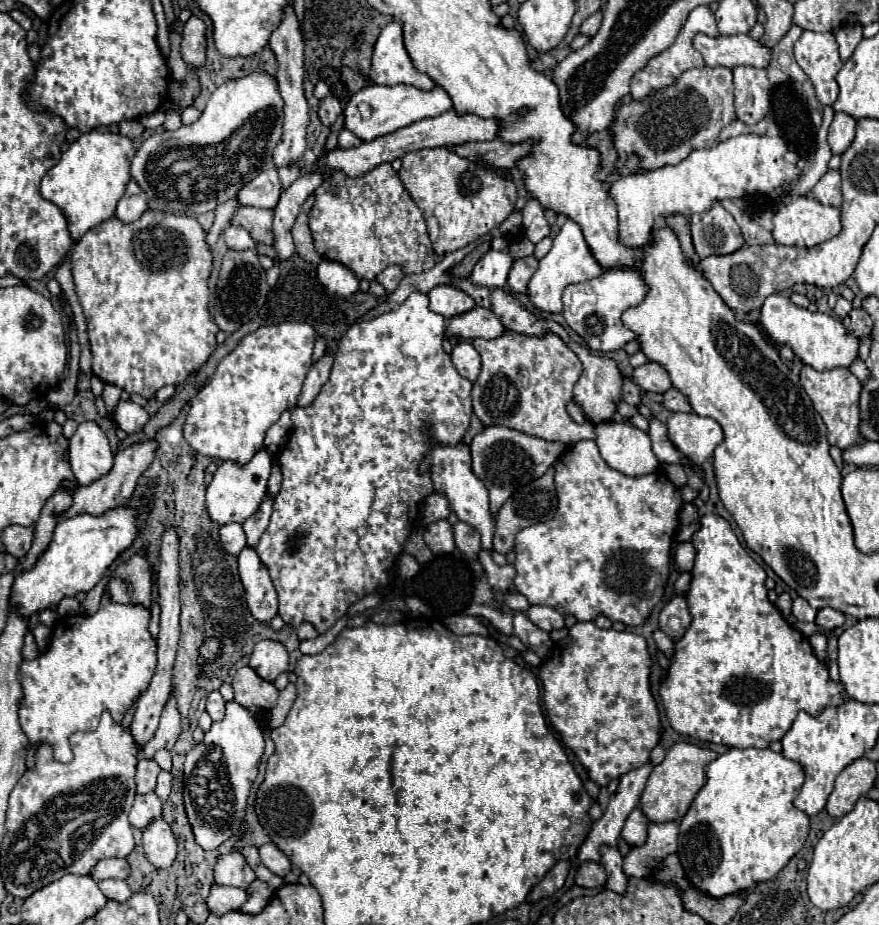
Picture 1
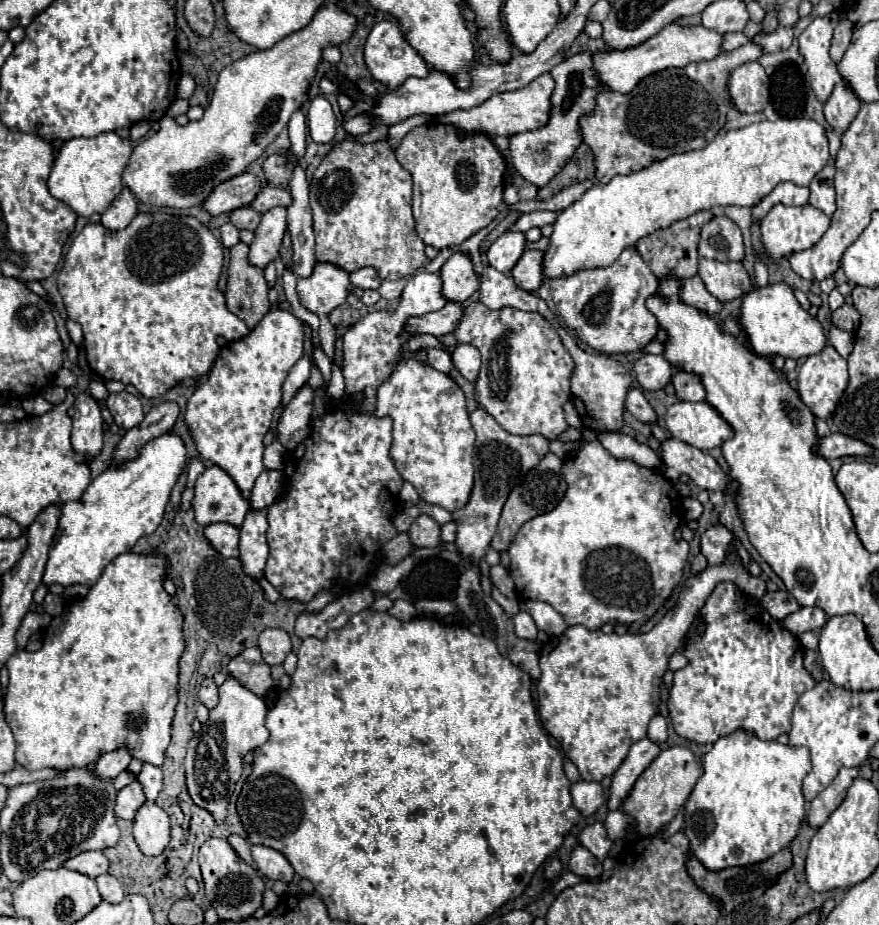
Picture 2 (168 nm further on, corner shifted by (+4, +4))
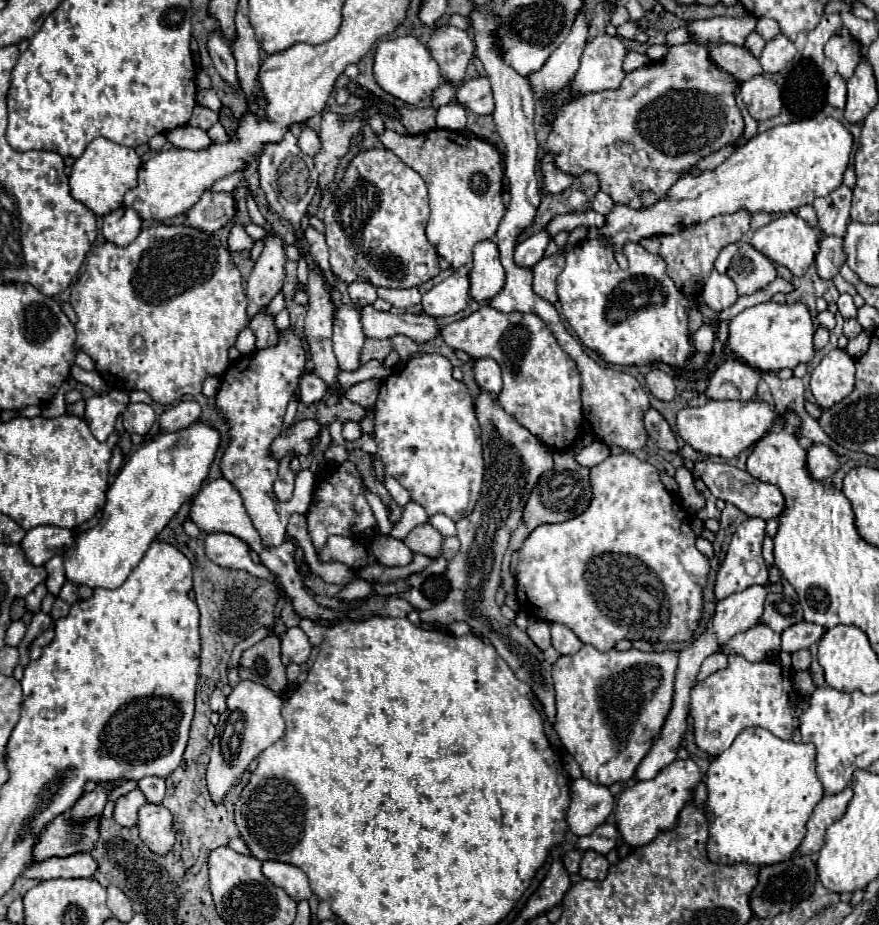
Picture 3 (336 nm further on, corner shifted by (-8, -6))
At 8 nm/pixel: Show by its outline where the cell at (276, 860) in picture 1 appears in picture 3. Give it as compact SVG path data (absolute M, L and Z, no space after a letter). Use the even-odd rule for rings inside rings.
M267 860L267 862L263 862L263 874L275 886L281 886L293 900L303 900L303 898L309 900L309 896L311 896L309 880L307 880L305 872L299 870L297 866Z

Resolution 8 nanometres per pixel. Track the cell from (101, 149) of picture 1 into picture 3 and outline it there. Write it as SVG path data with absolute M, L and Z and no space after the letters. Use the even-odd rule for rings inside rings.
M95 138L83 152L81 158L75 160L71 176L69 176L69 188L71 196L85 204L95 216L107 216L109 212L117 210L123 204L123 196L127 190L137 186L137 170L141 166L141 158L133 148L115 144L107 138Z

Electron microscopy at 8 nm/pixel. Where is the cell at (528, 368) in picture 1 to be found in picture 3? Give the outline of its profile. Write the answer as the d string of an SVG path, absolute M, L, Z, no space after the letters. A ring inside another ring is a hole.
M485 304L471 316L443 326L441 336L453 350L463 350L471 358L489 356L501 364L503 390L497 404L545 446L565 450L573 444L583 420L581 376L575 362L561 350L557 338L539 316L523 312L503 314Z

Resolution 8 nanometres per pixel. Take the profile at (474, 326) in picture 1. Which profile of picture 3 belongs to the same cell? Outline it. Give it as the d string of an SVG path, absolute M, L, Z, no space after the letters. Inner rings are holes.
M373 306L361 308L361 324L367 338L385 340L395 334L403 334L417 344L429 342L441 334L439 320L427 314L391 314L377 312Z

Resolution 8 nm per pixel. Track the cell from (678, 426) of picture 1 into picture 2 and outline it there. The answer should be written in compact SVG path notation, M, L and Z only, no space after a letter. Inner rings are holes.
M679 400L667 408L665 426L673 438L679 438L699 450L721 446L733 436L733 428L709 402Z

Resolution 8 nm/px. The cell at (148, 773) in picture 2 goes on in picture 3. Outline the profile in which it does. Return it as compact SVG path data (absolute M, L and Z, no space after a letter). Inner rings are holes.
M149 776L149 778L141 778L139 780L139 790L145 794L145 798L151 804L159 804L165 796L165 780L157 778L157 776Z

